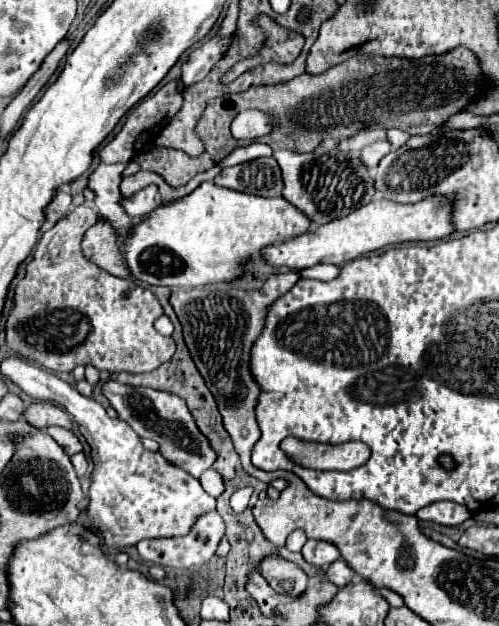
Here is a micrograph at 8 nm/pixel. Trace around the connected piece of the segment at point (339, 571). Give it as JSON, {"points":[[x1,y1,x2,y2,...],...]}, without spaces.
{"points":[[335,561,333,565,329,565,327,567,327,579,333,583,333,585,337,585,337,587,345,587,351,579,353,579,353,571,347,567,347,563,345,561]]}

